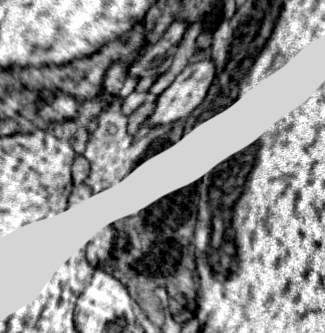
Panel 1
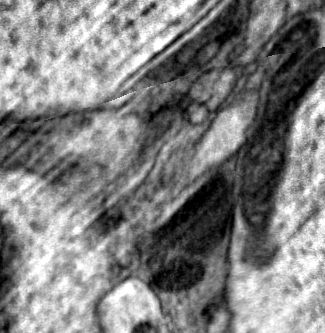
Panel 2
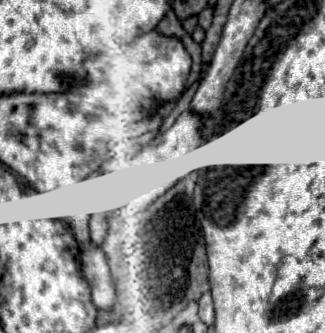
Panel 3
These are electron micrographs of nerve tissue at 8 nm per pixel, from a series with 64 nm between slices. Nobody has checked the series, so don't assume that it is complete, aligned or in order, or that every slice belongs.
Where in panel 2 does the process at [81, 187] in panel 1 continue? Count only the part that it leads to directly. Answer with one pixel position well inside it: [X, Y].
[125, 245]

